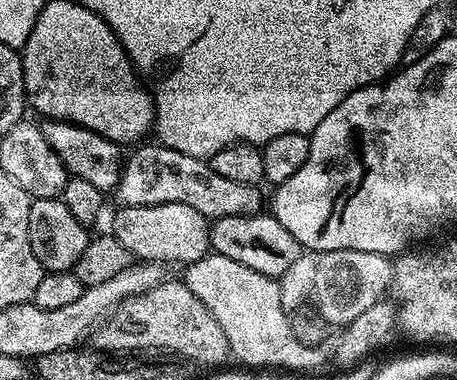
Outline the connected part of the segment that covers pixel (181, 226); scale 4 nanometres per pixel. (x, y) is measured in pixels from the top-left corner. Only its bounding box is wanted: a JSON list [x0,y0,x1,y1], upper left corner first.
[110,203,210,265]

